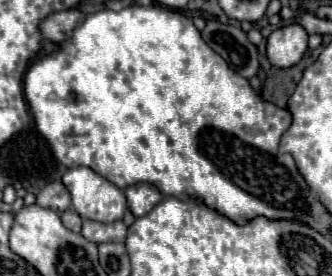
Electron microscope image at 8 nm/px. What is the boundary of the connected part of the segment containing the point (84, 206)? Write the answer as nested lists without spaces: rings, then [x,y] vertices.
[[[88,167],[68,169],[62,177],[64,187],[70,191],[72,209],[82,217],[98,223],[112,223],[124,217],[126,197],[124,193],[94,173]]]

